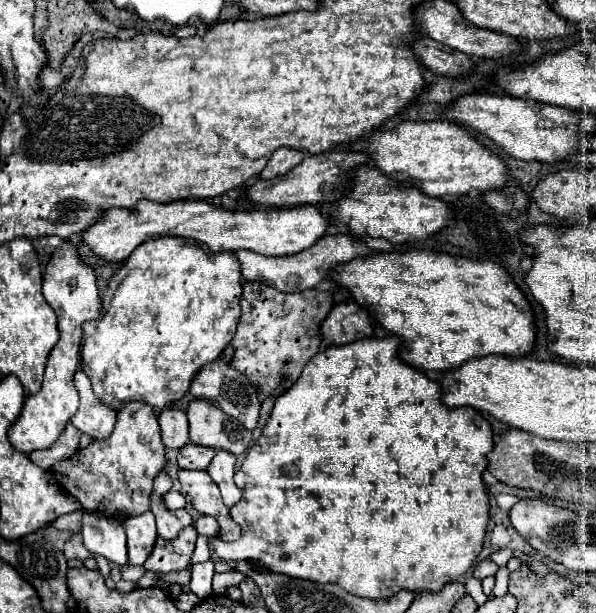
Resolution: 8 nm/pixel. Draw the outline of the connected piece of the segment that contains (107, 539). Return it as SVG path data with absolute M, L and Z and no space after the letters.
M84 513L82 519L84 545L92 555L102 555L116 565L126 565L126 533L118 519L102 513Z

